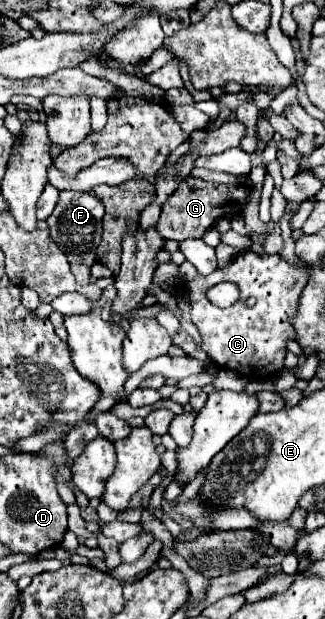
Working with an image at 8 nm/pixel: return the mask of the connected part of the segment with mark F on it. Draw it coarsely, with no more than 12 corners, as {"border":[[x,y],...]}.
{"border":[[60,192],[46,222],[68,262],[88,266],[102,236],[104,204]]}

